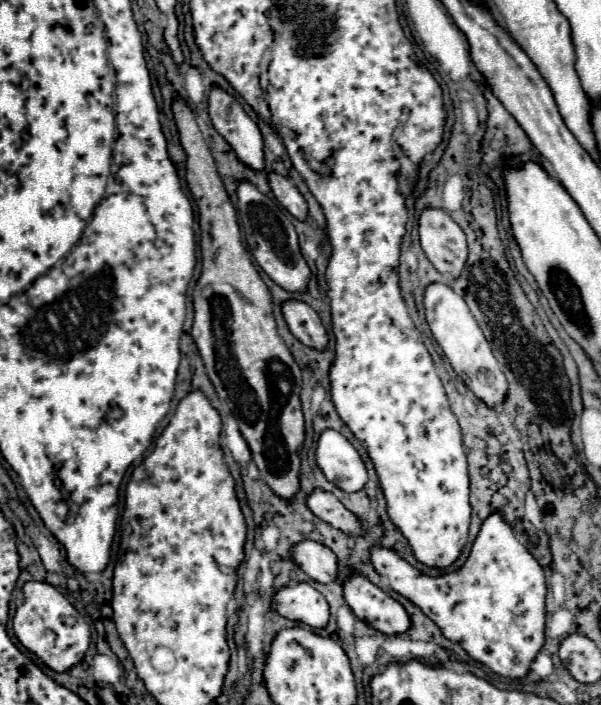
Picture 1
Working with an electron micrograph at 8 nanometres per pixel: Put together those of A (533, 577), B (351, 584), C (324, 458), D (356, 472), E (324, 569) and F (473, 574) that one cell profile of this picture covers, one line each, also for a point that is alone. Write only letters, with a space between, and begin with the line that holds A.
A F
B
C D
E

